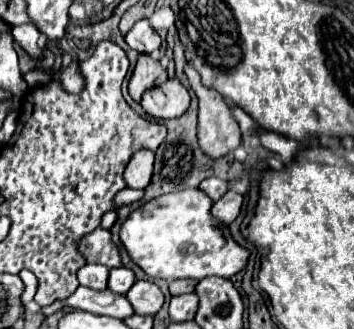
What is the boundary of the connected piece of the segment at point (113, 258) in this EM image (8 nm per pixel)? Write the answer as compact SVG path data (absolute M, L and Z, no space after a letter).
M96 228L96 230L90 232L88 236L82 236L82 238L76 242L76 248L78 248L78 252L86 258L86 262L104 264L104 266L108 266L108 268L118 268L118 266L122 266L118 248L112 244L110 232L104 230L104 228Z

